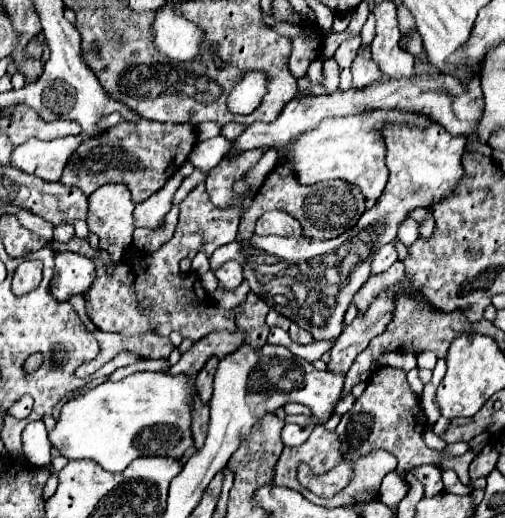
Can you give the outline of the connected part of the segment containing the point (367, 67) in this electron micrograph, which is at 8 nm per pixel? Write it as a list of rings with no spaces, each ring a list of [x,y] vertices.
[[[370,44],[360,46],[354,62],[352,62],[352,88],[364,90],[372,82],[382,80],[382,74],[378,74],[378,66],[372,62],[370,56]]]

